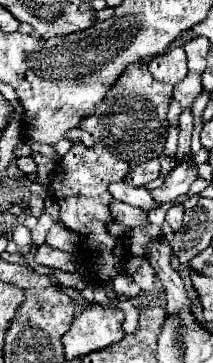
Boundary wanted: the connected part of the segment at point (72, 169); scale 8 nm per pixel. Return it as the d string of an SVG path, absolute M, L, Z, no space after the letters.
M144 61L128 65L128 69L124 69L124 73L112 85L112 91L108 93L108 97L104 97L104 101L96 107L96 113L92 113L92 117L84 117L84 121L80 125L82 131L86 131L94 137L94 147L88 149L88 147L84 147L84 143L80 139L76 139L72 143L72 149L56 163L56 169L50 175L52 197L58 199L58 205L60 205L60 223L66 225L68 229L80 233L80 248L83 250L84 246L83 258L88 275L92 275L92 277L96 275L96 279L100 279L102 283L112 283L112 279L116 275L126 273L122 269L122 261L126 259L126 247L122 245L121 238L112 237L106 231L106 223L112 221L112 215L108 211L108 203L112 201L112 195L108 193L108 183L124 181L124 177L130 169L134 169L136 165L140 165L148 159L158 159L162 155L164 141L168 135L166 111L168 111L170 99L172 99L172 87L156 81L148 73L148 65Z

